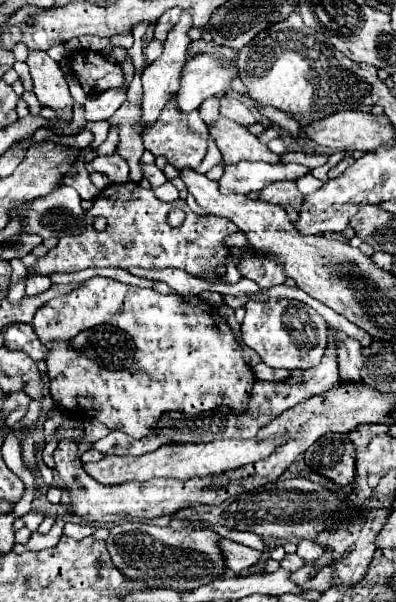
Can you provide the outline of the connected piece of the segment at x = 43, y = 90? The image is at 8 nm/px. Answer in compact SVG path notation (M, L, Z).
M31 51L27 65L33 77L33 91L43 107L49 107L57 113L59 121L71 123L75 101L69 93L65 73L59 63L53 61L45 51Z

